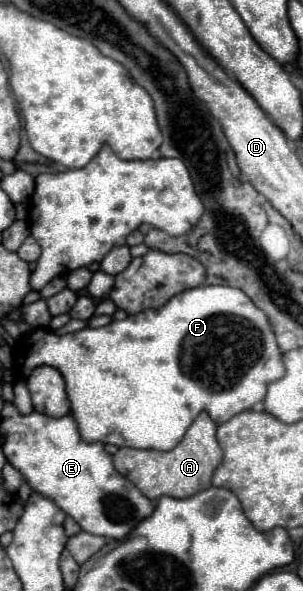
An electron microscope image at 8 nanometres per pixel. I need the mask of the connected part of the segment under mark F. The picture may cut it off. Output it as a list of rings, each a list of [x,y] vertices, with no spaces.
[[[222,284],[190,288],[170,298],[158,310],[144,310],[124,320],[112,320],[102,328],[84,328],[62,336],[38,328],[18,350],[16,368],[26,378],[30,370],[44,364],[62,372],[72,414],[86,442],[152,450],[172,450],[200,412],[206,412],[216,424],[222,424],[250,410],[256,402],[264,400],[268,384],[284,374],[282,352],[268,316],[240,288]]]

